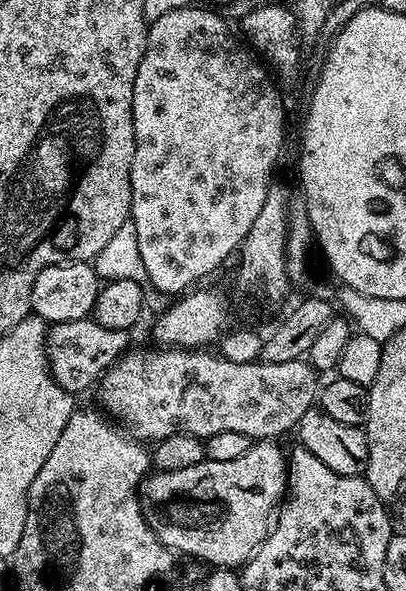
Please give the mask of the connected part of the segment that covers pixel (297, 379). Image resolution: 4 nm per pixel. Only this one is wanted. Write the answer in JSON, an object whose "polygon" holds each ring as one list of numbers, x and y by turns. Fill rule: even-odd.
{"polygon":[[165,347,155,350,125,351,98,384,99,406,119,421,133,439,159,441,171,435,197,435,207,441,214,433,242,433,250,441,276,441,291,427,292,430,299,428,302,417,313,410,318,397,318,373,303,358,277,364,235,363,221,359,219,354,212,352,211,355,208,349]]}

